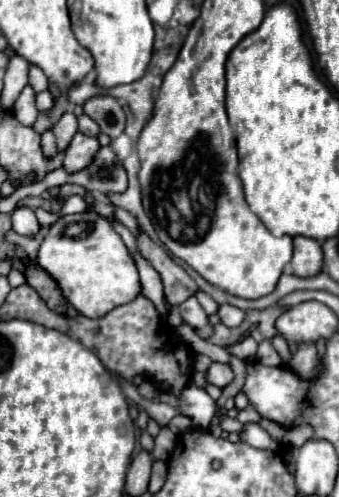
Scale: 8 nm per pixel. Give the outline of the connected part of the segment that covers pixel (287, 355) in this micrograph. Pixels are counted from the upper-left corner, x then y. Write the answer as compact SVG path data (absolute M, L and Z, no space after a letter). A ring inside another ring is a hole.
M276 335L276 337L272 337L272 345L274 345L274 349L278 351L278 355L282 357L284 365L286 365L286 367L290 367L292 353L290 353L290 349L288 349L288 343L286 343L286 341L284 341L280 335Z

